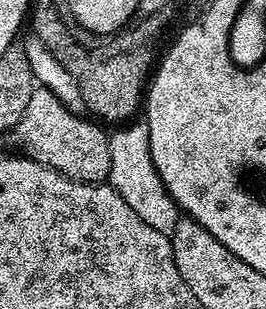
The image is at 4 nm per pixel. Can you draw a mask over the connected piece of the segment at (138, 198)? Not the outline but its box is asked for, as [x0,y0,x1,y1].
[107,120,179,231]

